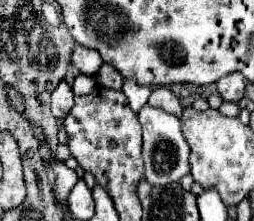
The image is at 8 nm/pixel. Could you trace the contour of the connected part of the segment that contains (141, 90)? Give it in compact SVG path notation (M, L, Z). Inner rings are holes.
M125 80L123 82L123 94L127 96L127 102L131 106L133 112L139 112L147 100L149 100L149 94L151 94L151 86L141 86L133 80Z

